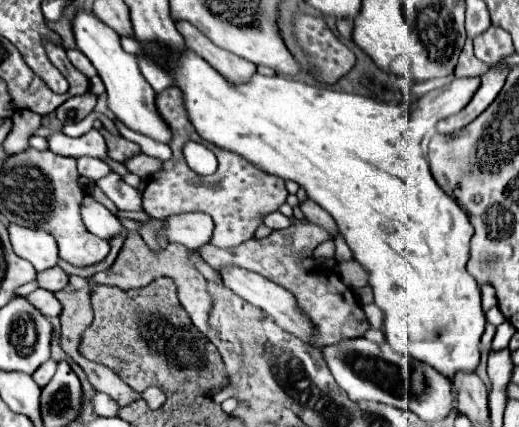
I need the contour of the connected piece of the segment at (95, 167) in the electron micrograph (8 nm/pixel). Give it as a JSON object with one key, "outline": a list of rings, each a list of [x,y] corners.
{"outline":[[[79,158],[77,160],[77,170],[81,176],[97,182],[101,178],[105,178],[107,174],[111,174],[111,166],[107,162],[101,162],[101,160],[95,160],[95,158]]]}

